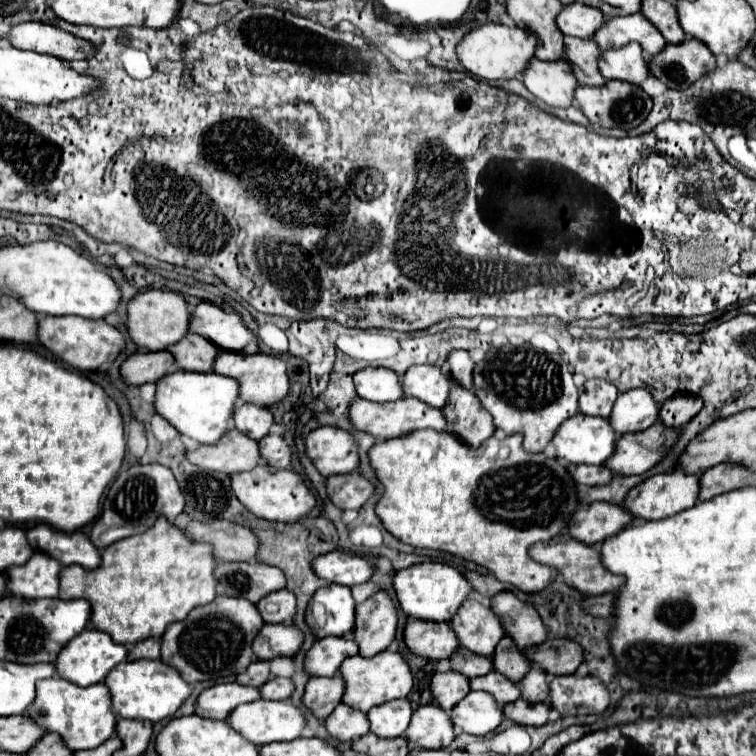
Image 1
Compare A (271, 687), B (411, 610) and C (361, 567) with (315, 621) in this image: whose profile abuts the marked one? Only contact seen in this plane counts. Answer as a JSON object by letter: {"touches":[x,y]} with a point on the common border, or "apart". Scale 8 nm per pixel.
{"A":"apart","B":"apart","C":{"touches":[339,584]}}

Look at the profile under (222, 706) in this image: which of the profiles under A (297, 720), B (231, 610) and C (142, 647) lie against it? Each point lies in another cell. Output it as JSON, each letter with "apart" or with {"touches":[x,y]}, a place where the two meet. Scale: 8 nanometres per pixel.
{"A":{"touches":[240,704]},"B":{"touches":[221,681]},"C":"apart"}

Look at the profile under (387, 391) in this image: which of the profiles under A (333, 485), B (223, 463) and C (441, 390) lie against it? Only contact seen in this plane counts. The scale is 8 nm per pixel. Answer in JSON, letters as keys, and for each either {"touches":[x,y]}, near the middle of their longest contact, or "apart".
{"A":"apart","B":"apart","C":{"touches":[401,387]}}

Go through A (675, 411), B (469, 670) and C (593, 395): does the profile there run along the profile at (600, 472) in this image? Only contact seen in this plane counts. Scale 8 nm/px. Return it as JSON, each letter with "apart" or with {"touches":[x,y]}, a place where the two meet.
{"A":"apart","B":"apart","C":"apart"}

